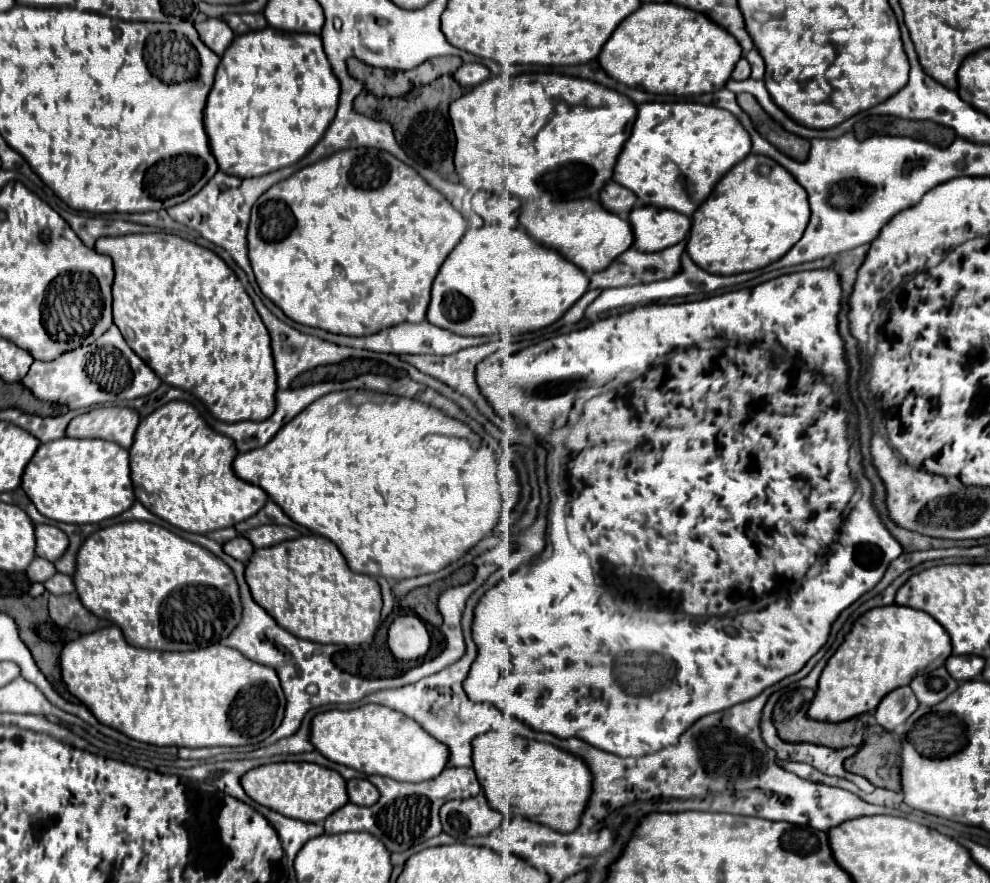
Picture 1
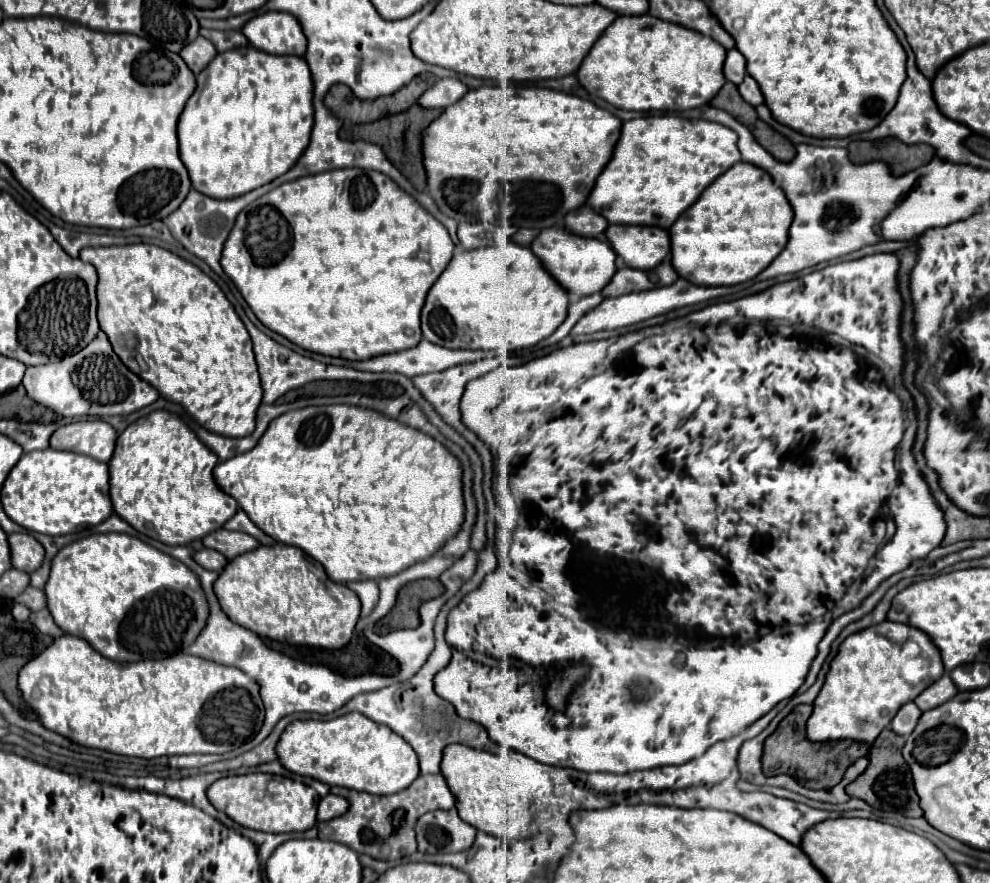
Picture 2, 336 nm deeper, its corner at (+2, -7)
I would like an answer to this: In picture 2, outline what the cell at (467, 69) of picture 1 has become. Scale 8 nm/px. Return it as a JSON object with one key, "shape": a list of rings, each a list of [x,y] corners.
{"shape":[[[440,79],[426,93],[420,95],[418,105],[424,109],[436,109],[436,107],[444,109],[444,107],[456,103],[466,91],[468,91],[468,87],[464,83],[460,83],[458,79]]]}

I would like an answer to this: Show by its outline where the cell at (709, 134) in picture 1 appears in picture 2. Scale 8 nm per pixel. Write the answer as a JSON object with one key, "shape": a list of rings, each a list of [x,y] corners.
{"shape":[[[676,115],[632,119],[622,125],[612,159],[598,175],[586,205],[604,215],[610,225],[634,223],[670,229],[700,193],[738,161],[736,135],[720,123]]]}

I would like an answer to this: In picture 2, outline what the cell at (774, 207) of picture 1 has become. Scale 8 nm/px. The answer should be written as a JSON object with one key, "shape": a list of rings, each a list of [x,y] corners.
{"shape":[[[736,163],[722,173],[698,203],[670,227],[672,267],[682,279],[704,287],[738,285],[762,273],[784,249],[792,223],[792,207],[770,175],[750,163]]]}

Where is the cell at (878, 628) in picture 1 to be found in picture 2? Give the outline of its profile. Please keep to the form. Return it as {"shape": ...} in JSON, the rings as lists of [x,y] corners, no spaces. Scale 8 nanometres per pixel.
{"shape":[[[892,621],[862,629],[840,643],[838,655],[830,663],[824,687],[814,701],[814,711],[806,725],[808,739],[856,739],[872,743],[890,725],[898,709],[914,701],[942,673],[940,653],[924,631]]]}

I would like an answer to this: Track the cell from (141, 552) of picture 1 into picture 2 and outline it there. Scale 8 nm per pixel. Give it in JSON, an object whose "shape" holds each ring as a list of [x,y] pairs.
{"shape":[[[124,533],[90,535],[62,547],[52,559],[44,593],[54,623],[64,633],[82,637],[112,661],[164,659],[184,651],[200,635],[208,619],[208,605],[198,577],[174,557]]]}

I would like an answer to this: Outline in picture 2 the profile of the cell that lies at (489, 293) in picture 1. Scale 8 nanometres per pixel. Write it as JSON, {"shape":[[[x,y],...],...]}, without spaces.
{"shape":[[[518,243],[456,253],[428,291],[422,309],[422,333],[430,343],[448,349],[524,349],[550,337],[566,319],[568,295],[540,265],[540,259]]]}

